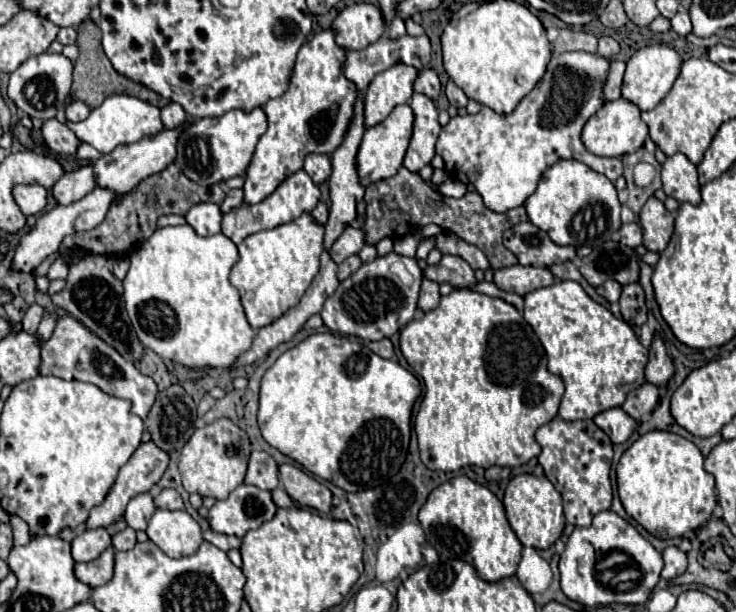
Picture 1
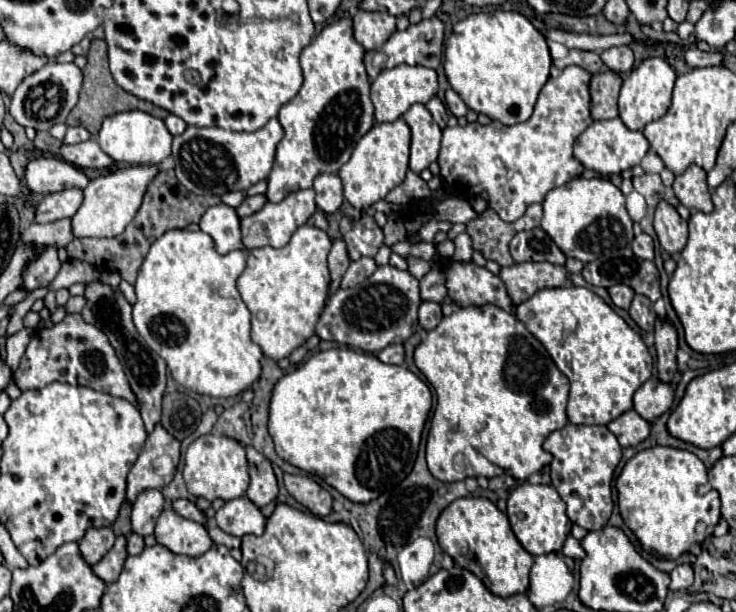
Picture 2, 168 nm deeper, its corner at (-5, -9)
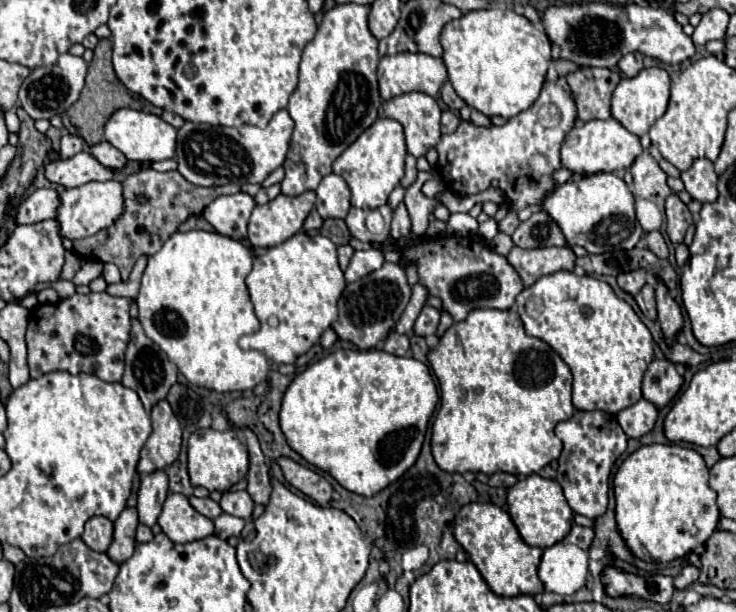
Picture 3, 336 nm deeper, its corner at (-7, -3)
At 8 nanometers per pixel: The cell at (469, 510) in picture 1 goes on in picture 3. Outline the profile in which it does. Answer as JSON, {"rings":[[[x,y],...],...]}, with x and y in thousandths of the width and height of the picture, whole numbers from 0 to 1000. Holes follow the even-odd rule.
{"rings":[[[639,820],[625,830],[617,846],[617,879],[633,899],[644,925],[652,931],[666,964],[677,974],[704,974],[736,967],[736,951],[731,948],[731,922],[736,899],[717,892],[690,837],[668,820]]]}

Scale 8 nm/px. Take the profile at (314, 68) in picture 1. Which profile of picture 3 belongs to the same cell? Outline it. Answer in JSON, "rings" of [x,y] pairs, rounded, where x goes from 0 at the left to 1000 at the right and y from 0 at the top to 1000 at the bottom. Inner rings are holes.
{"rings":[[[459,7],[446,16],[432,42],[429,59],[416,72],[408,101],[408,134],[394,157],[391,183],[399,196],[399,219],[394,229],[394,245],[386,261],[386,294],[380,297],[383,317],[405,320],[416,310],[429,310],[435,294],[451,281],[451,265],[514,193],[514,176],[519,170],[511,134],[514,108],[514,65],[500,49],[503,10],[489,7]]]}

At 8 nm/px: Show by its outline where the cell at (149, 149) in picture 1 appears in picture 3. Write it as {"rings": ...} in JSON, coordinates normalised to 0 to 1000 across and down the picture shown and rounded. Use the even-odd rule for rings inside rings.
{"rings":[[[152,291],[144,297],[122,297],[106,307],[92,307],[82,314],[82,340],[79,340],[79,363],[82,363],[82,382],[103,392],[103,389],[117,389],[139,373],[147,373],[149,366],[160,363],[168,346],[168,320],[166,320],[166,297]]]}

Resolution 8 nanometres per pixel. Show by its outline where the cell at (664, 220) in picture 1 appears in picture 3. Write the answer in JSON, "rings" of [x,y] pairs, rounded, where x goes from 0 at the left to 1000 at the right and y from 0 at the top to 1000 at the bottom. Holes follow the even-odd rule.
{"rings":[[[910,317],[905,324],[905,379],[908,389],[916,399],[924,399],[929,392],[932,376],[940,369],[940,350],[932,340],[932,333],[924,330],[924,324],[918,317]]]}

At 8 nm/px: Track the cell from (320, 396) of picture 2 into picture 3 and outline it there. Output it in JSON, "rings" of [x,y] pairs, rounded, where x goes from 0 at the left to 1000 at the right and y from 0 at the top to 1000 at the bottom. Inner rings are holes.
{"rings":[[[457,572],[421,595],[391,627],[383,647],[380,699],[394,732],[418,758],[446,771],[470,801],[503,814],[565,755],[592,660],[595,637],[579,595],[519,572]]]}

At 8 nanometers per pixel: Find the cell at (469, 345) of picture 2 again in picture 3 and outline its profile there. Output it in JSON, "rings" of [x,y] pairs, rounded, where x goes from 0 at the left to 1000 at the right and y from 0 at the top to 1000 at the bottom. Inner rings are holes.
{"rings":[[[663,503],[641,507],[633,523],[617,526],[603,542],[603,549],[595,556],[595,565],[582,575],[582,592],[584,592],[590,611],[598,624],[598,670],[595,670],[590,696],[587,696],[587,745],[603,771],[622,771],[622,775],[658,771],[663,778],[671,775],[671,771],[690,771],[690,775],[698,775],[698,778],[707,778],[707,775],[720,778],[720,775],[734,771],[742,758],[747,758],[750,752],[755,752],[761,745],[764,722],[755,716],[753,696],[764,686],[777,683],[777,676],[780,676],[780,663],[777,663],[777,650],[774,650],[774,644],[777,644],[777,611],[774,611],[774,601],[769,598],[769,592],[742,559],[736,559],[734,552],[717,549],[712,542],[709,523],[698,507],[663,507]]]}

